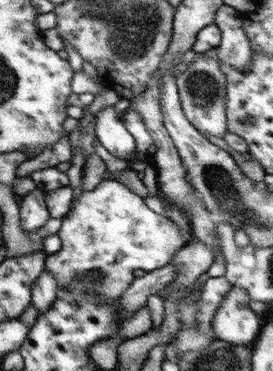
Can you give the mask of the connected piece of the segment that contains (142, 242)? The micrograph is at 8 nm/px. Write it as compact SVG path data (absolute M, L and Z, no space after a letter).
M101 180L92 191L81 192L70 206L71 209L62 219L62 226L56 233L61 238L60 250L48 254L44 265L48 273L54 277L59 292L68 291L68 287L72 287L76 279L80 279L92 271L98 271L96 293L105 302L111 304L120 298L134 280L133 271L135 269L144 269L146 272L159 269L170 263L175 252L188 248L184 235L176 223L153 212L145 204L143 198L117 180Z

